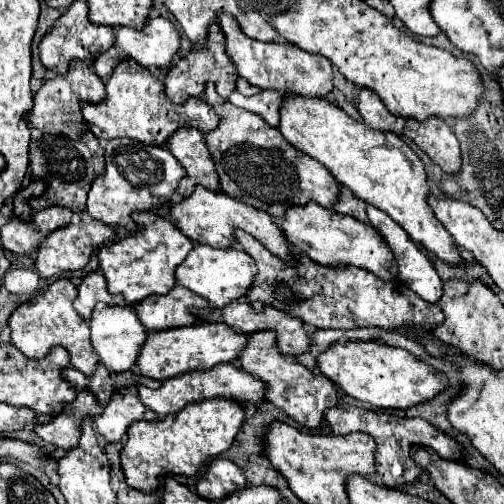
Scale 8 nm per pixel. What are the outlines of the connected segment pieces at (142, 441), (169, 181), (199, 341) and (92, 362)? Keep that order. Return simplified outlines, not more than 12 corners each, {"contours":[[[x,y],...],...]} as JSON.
{"contours":[[[187,404],[133,422],[121,450],[127,484],[153,492],[229,450],[241,404]],[[105,144],[87,212],[133,232],[129,214],[169,202],[185,168],[167,148]],[[223,322],[149,332],[135,366],[167,380],[239,356]],[[57,278],[9,318],[11,342],[29,358],[59,344],[93,374],[99,358],[77,288]]]}

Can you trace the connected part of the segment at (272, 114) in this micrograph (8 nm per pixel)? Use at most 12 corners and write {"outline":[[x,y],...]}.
{"outline":[[231,92],[229,102],[249,110],[267,124],[279,124],[279,92],[243,96]]}

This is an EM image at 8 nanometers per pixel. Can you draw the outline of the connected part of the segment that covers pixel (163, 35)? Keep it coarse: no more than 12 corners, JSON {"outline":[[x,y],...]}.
{"outline":[[163,16],[141,30],[115,28],[117,42],[91,62],[101,80],[129,56],[165,68],[179,48],[177,28]]}

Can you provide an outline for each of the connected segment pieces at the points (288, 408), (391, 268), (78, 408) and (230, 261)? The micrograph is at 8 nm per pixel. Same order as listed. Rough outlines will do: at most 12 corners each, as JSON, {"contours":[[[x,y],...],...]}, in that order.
{"contours":[[[273,330],[249,336],[237,358],[265,384],[267,402],[319,428],[337,404],[323,374],[285,358]],[[309,202],[279,220],[293,250],[323,266],[397,276],[377,230]],[[87,390],[35,434],[45,442],[69,450],[77,446],[83,416],[103,408]],[[195,244],[175,280],[213,308],[257,276],[241,248]]]}

